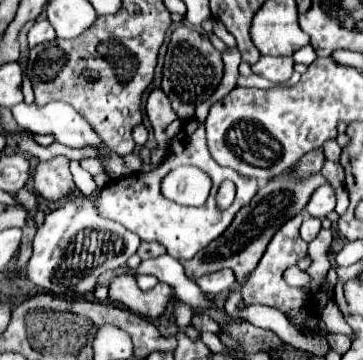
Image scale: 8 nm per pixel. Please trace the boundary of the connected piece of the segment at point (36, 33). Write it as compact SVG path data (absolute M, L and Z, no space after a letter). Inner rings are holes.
M45 17L37 19L37 23L29 31L29 47L35 47L35 45L45 43L45 41L53 41L53 39L55 39L55 31L53 31L51 23Z

